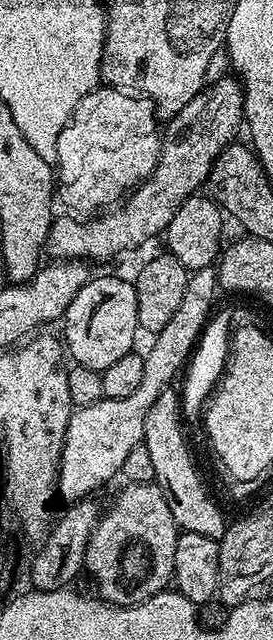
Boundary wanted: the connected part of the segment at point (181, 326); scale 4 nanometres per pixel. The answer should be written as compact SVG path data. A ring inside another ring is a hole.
M214 267L193 272L172 321L156 332L154 344L144 351L144 374L140 389L134 390L128 397L102 398L96 401L96 405L71 410L62 456L58 462L56 484L57 494L61 498L63 495L67 504L93 496L97 487L104 486L129 461L130 454L137 447L139 450L143 442L144 421L148 417L148 409L152 409L152 401L156 401L158 394L175 382L174 378L179 378L180 372L190 362L199 335L215 310L214 294L219 294L219 291L218 272Z

